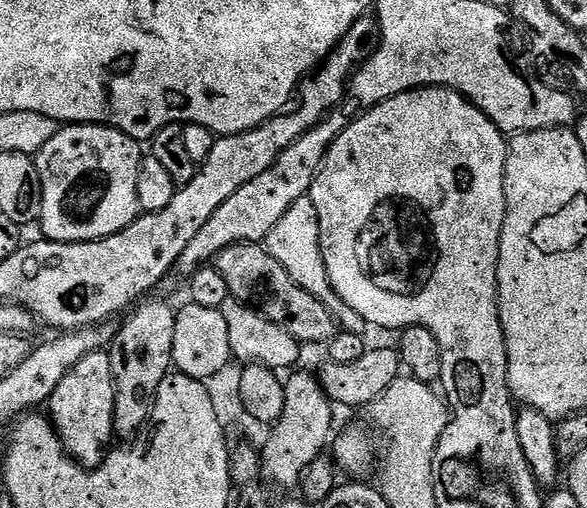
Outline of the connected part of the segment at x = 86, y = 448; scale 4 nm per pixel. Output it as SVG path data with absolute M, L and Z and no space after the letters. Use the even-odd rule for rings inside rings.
M101 352L78 360L78 364L74 364L74 368L66 372L62 384L54 388L51 398L46 403L47 413L52 419L52 425L56 428L61 444L72 455L72 459L86 470L98 469L110 453L116 429L115 399L116 385L110 353Z

